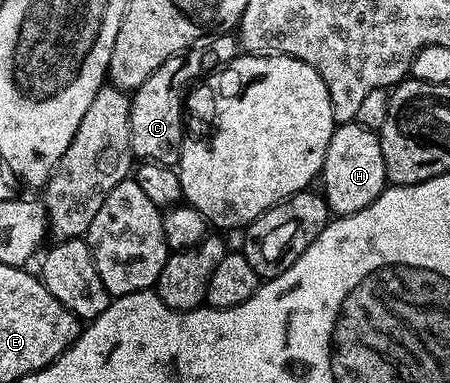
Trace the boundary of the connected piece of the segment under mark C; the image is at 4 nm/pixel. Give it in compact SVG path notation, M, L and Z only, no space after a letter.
M221 33L209 42L212 43L204 50L193 48L164 61L131 95L131 146L137 159L169 166L179 161L184 139L182 108L186 92L194 80L215 71L238 54L238 42L231 33Z

